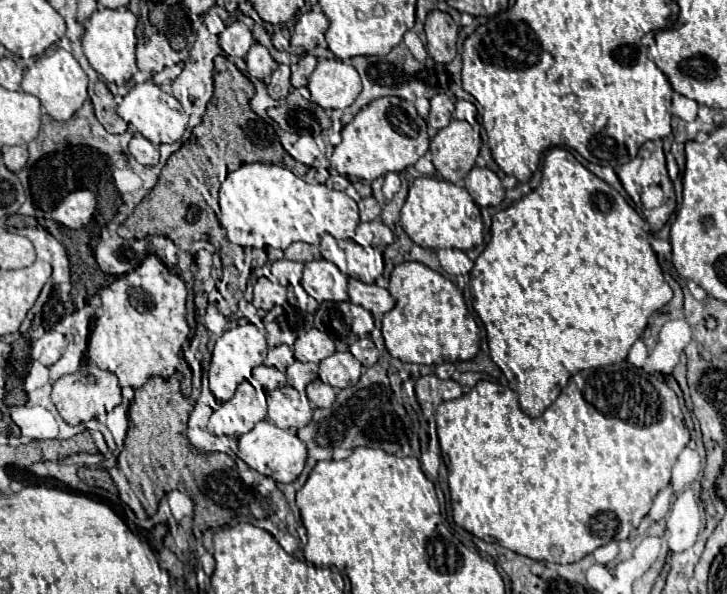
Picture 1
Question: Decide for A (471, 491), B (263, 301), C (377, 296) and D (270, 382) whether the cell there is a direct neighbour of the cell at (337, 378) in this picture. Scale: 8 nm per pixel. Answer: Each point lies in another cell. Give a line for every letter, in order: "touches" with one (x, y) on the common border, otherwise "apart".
A: apart
B: apart
C: apart
D: apart

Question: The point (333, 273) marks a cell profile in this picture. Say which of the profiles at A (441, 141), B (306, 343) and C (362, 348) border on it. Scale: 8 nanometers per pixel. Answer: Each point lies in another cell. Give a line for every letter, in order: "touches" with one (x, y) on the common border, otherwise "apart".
A: apart
B: apart
C: apart

